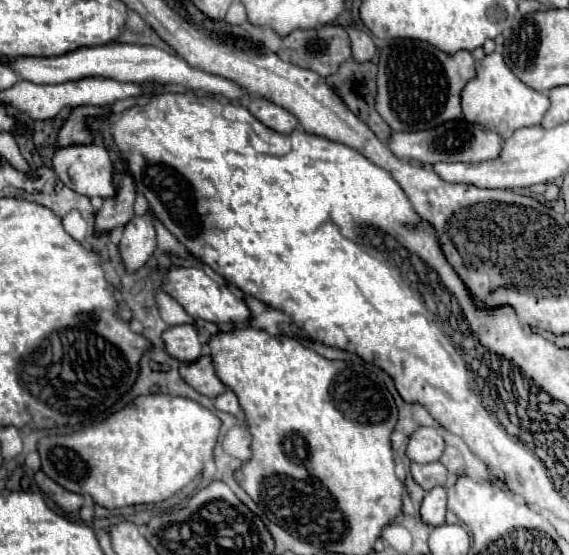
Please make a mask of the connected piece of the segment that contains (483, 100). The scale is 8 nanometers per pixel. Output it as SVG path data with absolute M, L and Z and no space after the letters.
M493 52L485 56L483 60L475 62L477 76L467 82L467 86L461 92L461 108L463 118L473 124L483 124L497 132L501 138L511 136L515 130L525 126L535 126L541 122L543 114L549 108L547 94L537 92L523 84L503 62L503 56L499 52Z

